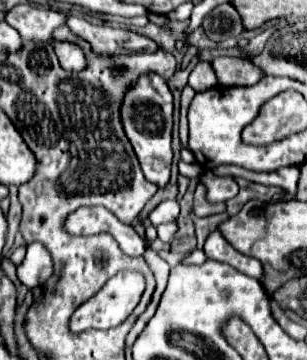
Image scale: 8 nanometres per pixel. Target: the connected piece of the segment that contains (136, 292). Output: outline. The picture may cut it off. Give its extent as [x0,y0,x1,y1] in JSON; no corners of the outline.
[71,271,144,332]

